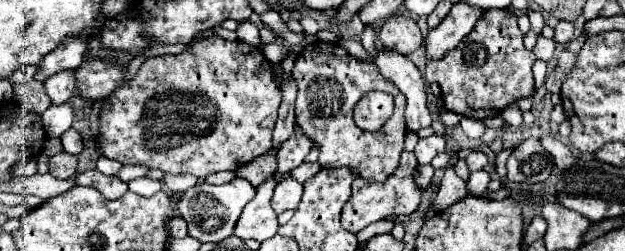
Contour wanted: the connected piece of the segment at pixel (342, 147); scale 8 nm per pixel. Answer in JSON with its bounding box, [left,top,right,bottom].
[293,42,407,182]

